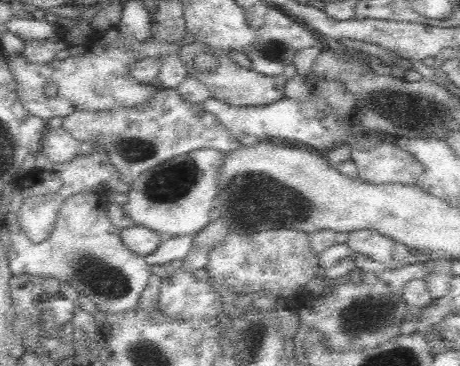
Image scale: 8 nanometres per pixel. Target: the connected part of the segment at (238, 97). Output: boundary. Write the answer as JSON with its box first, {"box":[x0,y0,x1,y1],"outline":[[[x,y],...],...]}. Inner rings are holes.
{"box":[177,41,296,106],"outline":[[[193,41],[189,44],[183,43],[183,46],[177,51],[177,57],[183,60],[187,72],[191,77],[195,77],[197,80],[205,83],[205,86],[209,89],[211,96],[217,100],[222,100],[229,104],[229,106],[265,106],[267,104],[273,104],[277,100],[281,100],[285,96],[284,88],[287,79],[293,76],[296,72],[295,66],[289,64],[281,74],[277,76],[267,76],[255,70],[245,68],[236,64],[232,58],[229,57],[229,53],[236,50],[229,50],[229,52],[223,52],[223,50],[215,50],[218,59],[218,66],[216,70],[211,72],[199,72],[193,66],[193,58],[197,52],[205,50],[213,50],[209,45],[201,43],[201,41]]]}

